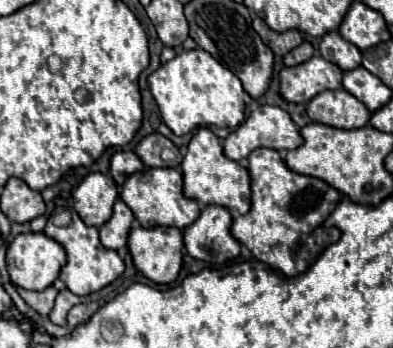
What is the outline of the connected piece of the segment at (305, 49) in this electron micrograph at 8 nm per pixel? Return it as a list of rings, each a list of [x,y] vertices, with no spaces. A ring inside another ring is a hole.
[[[304,42],[304,44],[300,44],[298,48],[294,48],[292,52],[288,52],[288,54],[284,56],[284,64],[286,64],[288,68],[292,68],[292,66],[298,66],[298,64],[310,60],[312,56],[314,56],[312,44],[310,44],[310,42]]]

